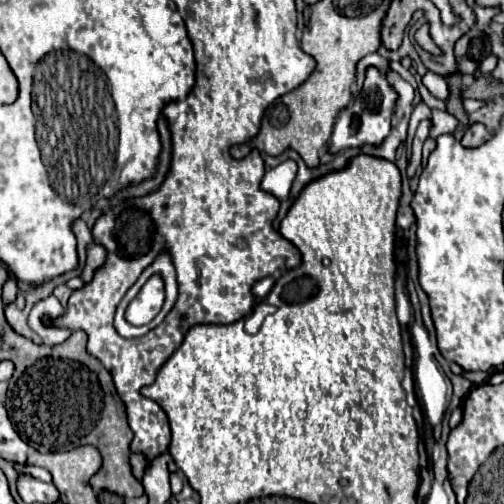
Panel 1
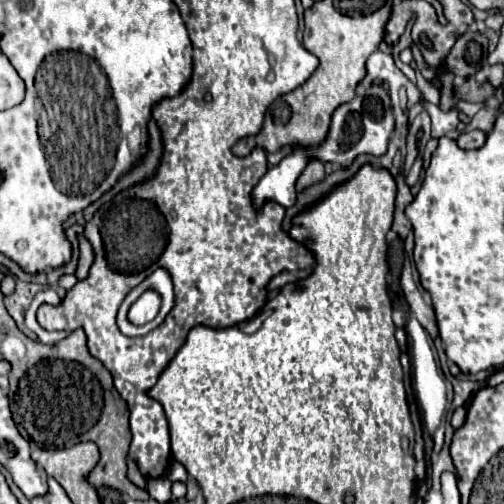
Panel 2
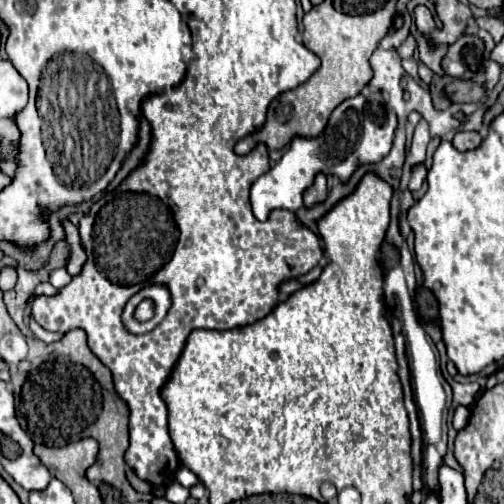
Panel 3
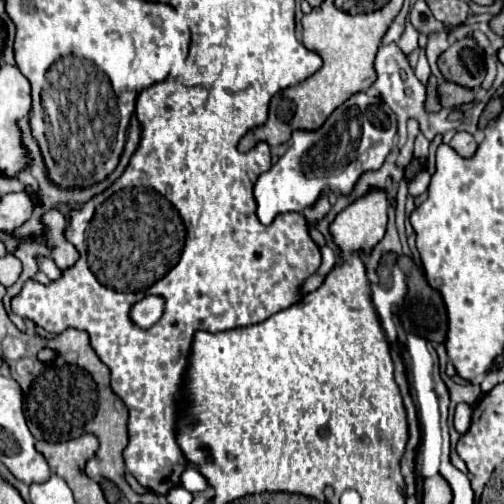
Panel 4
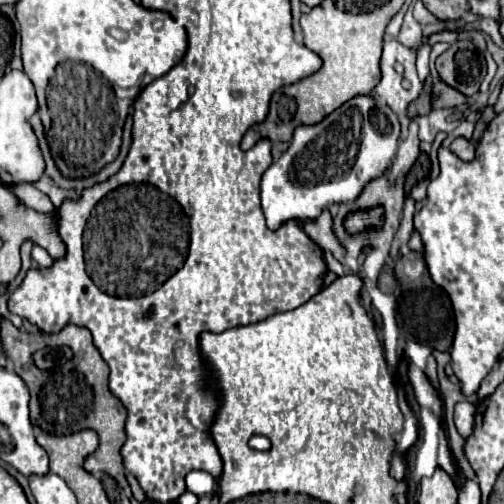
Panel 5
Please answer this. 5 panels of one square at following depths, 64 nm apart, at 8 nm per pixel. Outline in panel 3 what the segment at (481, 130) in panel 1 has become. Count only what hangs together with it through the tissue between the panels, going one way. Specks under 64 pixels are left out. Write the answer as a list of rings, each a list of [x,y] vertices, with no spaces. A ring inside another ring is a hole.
[[[456,132],[454,140],[452,140],[452,146],[460,152],[468,152],[468,150],[474,150],[480,146],[480,136],[478,132]]]

